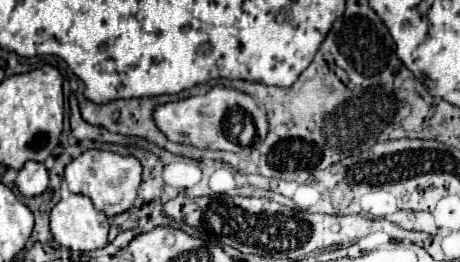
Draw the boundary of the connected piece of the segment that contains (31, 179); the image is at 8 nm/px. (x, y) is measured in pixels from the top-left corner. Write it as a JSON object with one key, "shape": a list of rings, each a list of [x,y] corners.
{"shape":[[[28,161],[16,177],[16,187],[22,195],[26,197],[34,197],[46,191],[48,187],[48,169],[44,167],[44,163],[38,161]]]}

